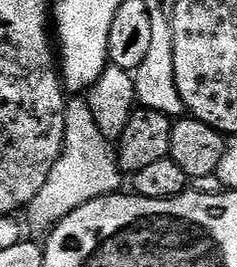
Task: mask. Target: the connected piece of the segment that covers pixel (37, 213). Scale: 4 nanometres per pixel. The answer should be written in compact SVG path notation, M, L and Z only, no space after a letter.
M81 96L70 97L64 112L64 136L60 156L47 176L43 187L35 198L26 205L23 217L27 224L28 236L32 241L46 239L63 217L95 201L99 197L116 195L122 188L124 175L114 158L110 143L102 136L95 123L88 99Z

